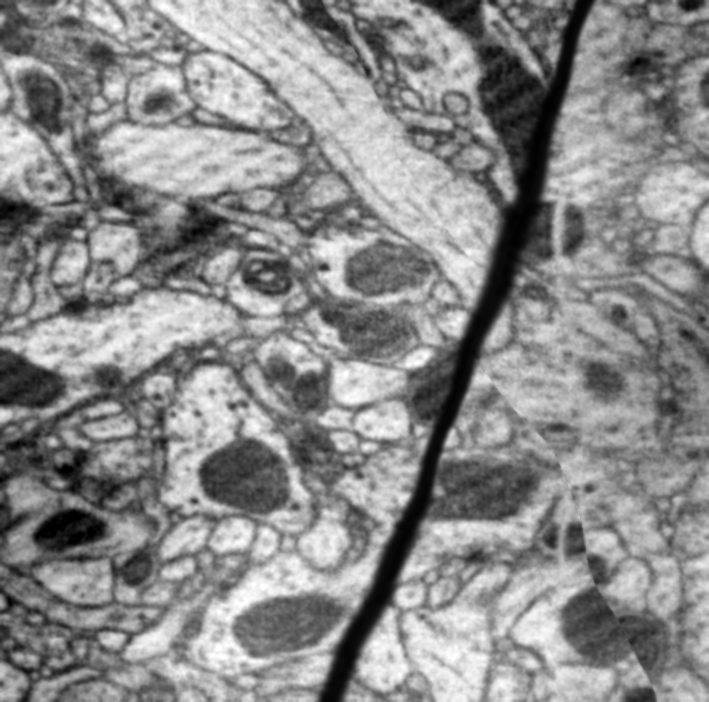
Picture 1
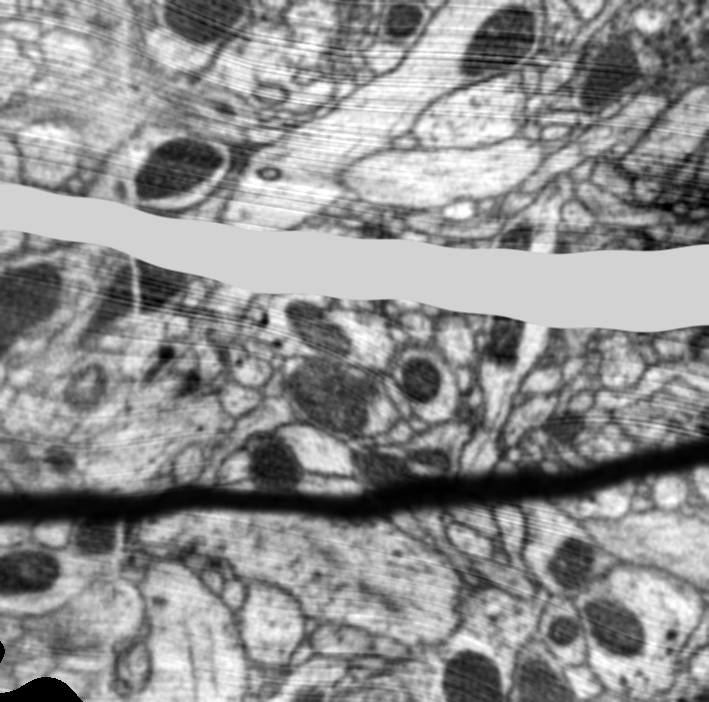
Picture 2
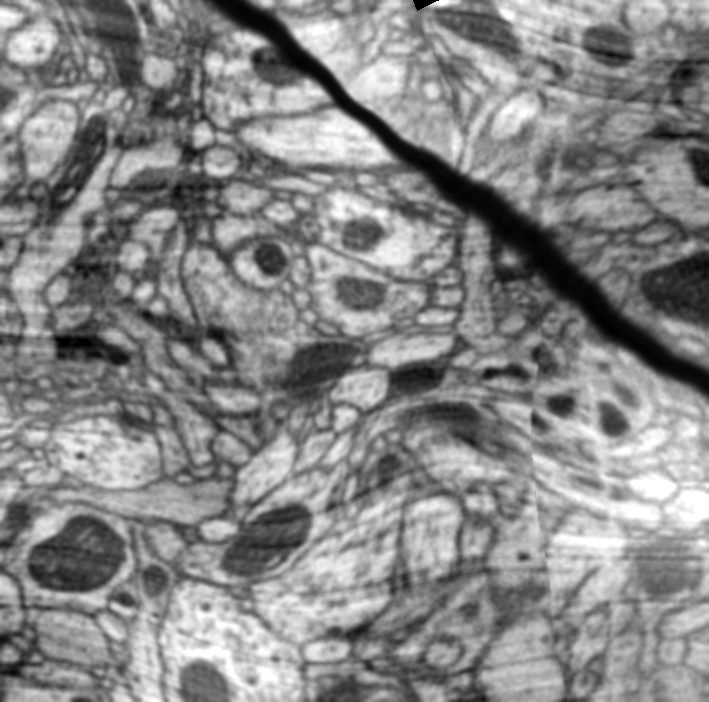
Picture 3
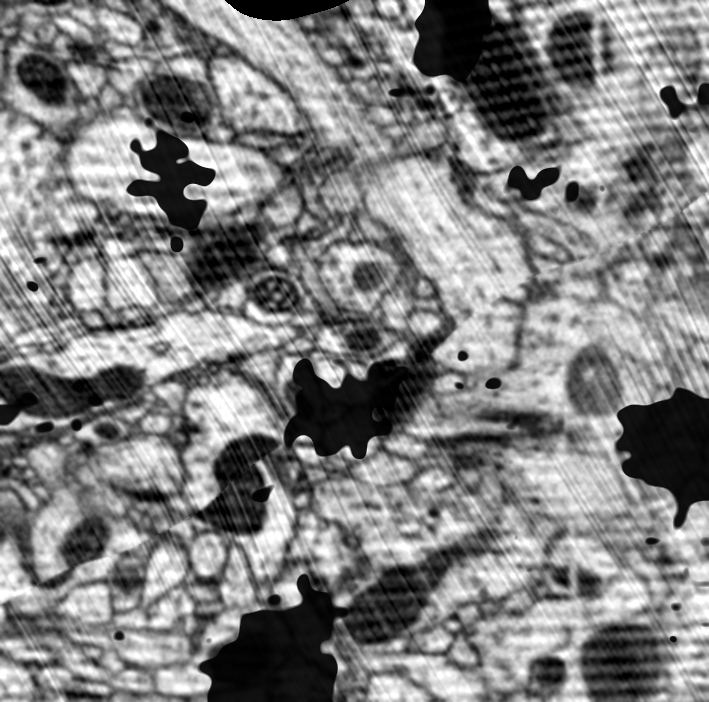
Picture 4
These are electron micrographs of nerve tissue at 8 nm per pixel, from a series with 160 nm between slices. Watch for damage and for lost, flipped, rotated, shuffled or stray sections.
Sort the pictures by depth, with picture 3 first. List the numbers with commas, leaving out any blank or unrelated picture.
3, 2, 1, 4

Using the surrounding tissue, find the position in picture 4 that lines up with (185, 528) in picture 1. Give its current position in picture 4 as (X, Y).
(171, 546)

